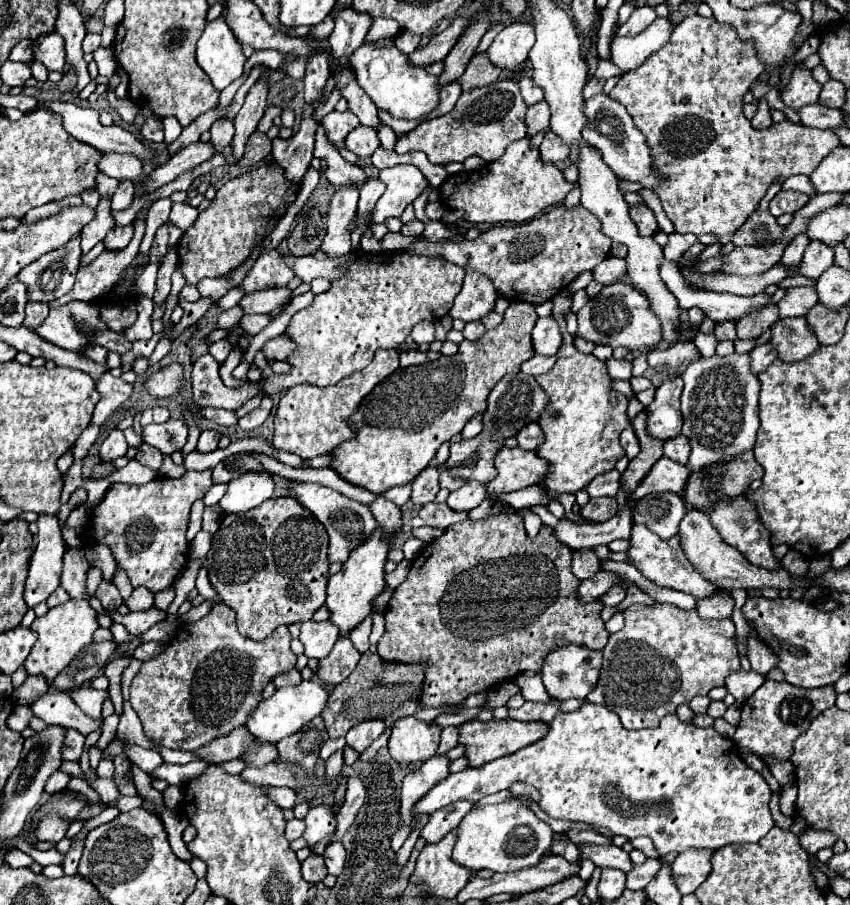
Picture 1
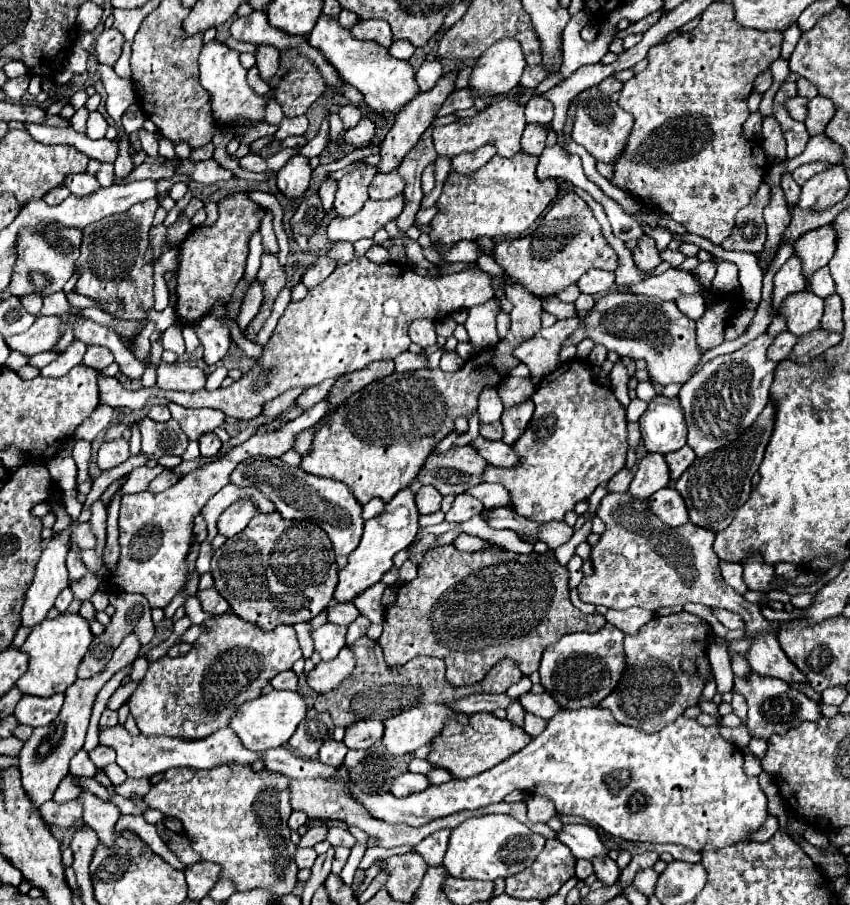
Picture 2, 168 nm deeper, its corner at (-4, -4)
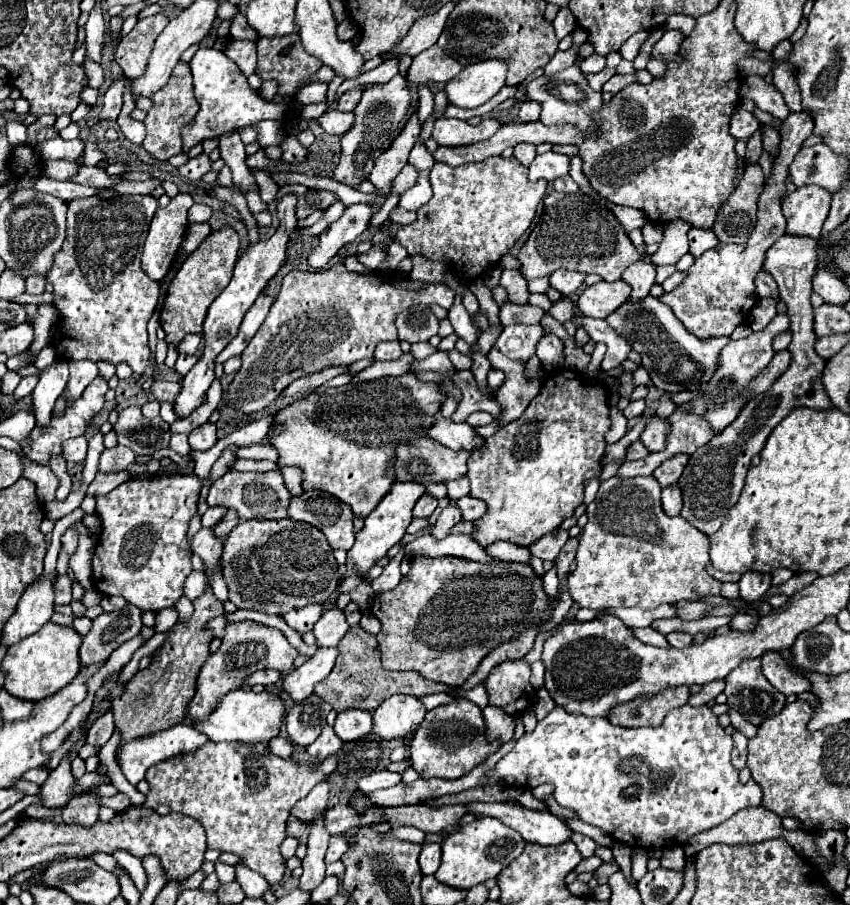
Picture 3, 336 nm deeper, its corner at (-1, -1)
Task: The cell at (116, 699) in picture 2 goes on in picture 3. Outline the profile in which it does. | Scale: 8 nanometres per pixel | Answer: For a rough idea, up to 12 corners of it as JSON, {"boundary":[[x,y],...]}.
{"boundary":[[187,596],[177,600],[175,610],[179,620],[193,614],[193,604]]}

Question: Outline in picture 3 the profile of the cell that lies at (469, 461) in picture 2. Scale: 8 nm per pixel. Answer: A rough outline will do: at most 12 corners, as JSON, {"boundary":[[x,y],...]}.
{"boundary":[[431,438],[397,446],[397,482],[449,482],[471,452]]}

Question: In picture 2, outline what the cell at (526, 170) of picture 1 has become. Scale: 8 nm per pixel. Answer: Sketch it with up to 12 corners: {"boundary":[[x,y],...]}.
{"boundary":[[538,159],[450,171],[432,241],[526,231],[556,201]]}

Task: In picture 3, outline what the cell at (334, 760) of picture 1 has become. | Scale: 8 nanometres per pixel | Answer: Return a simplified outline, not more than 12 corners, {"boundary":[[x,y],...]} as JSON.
{"boundary":[[333,726],[321,730],[319,738],[307,746],[311,758],[325,760],[335,754],[343,740]]}

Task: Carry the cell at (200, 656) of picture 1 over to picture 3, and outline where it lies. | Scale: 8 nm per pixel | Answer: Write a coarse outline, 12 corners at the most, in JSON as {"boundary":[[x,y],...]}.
{"boundary":[[231,622],[189,702],[207,718],[219,698],[257,670],[293,670],[299,652],[283,632]]}

